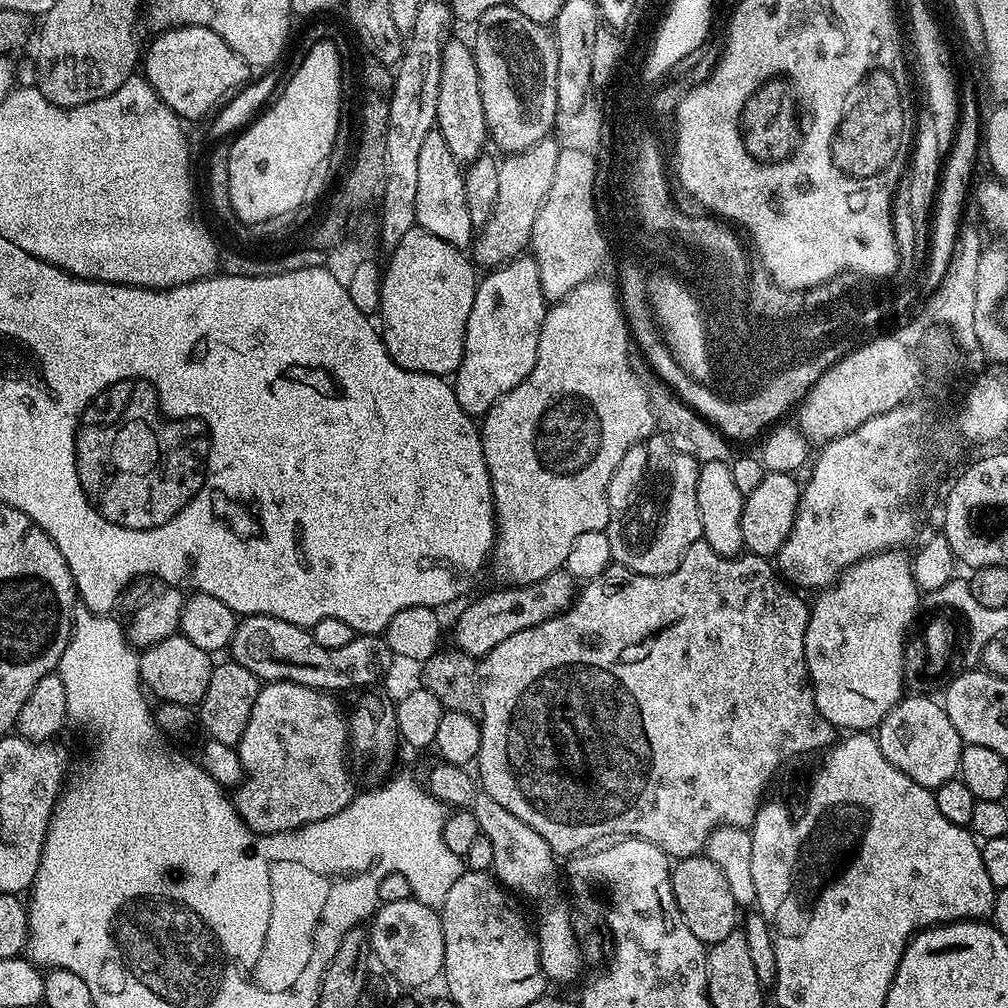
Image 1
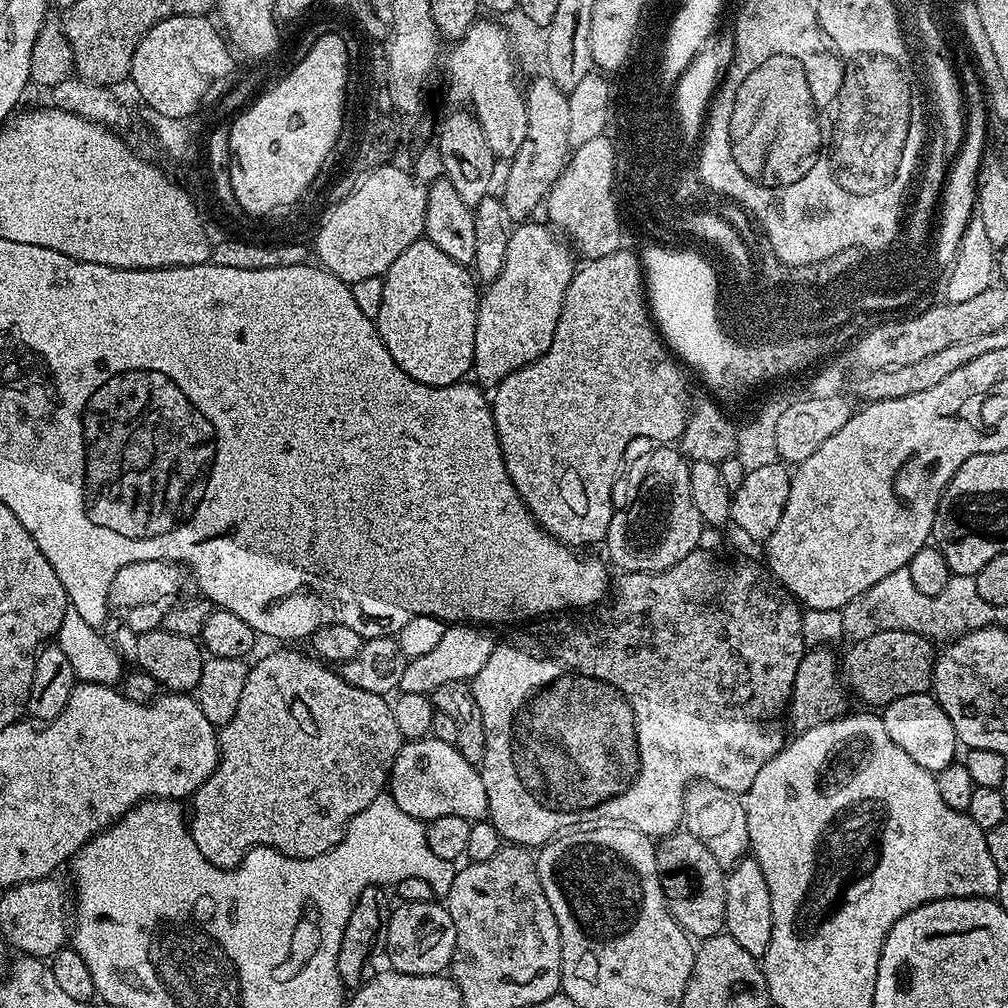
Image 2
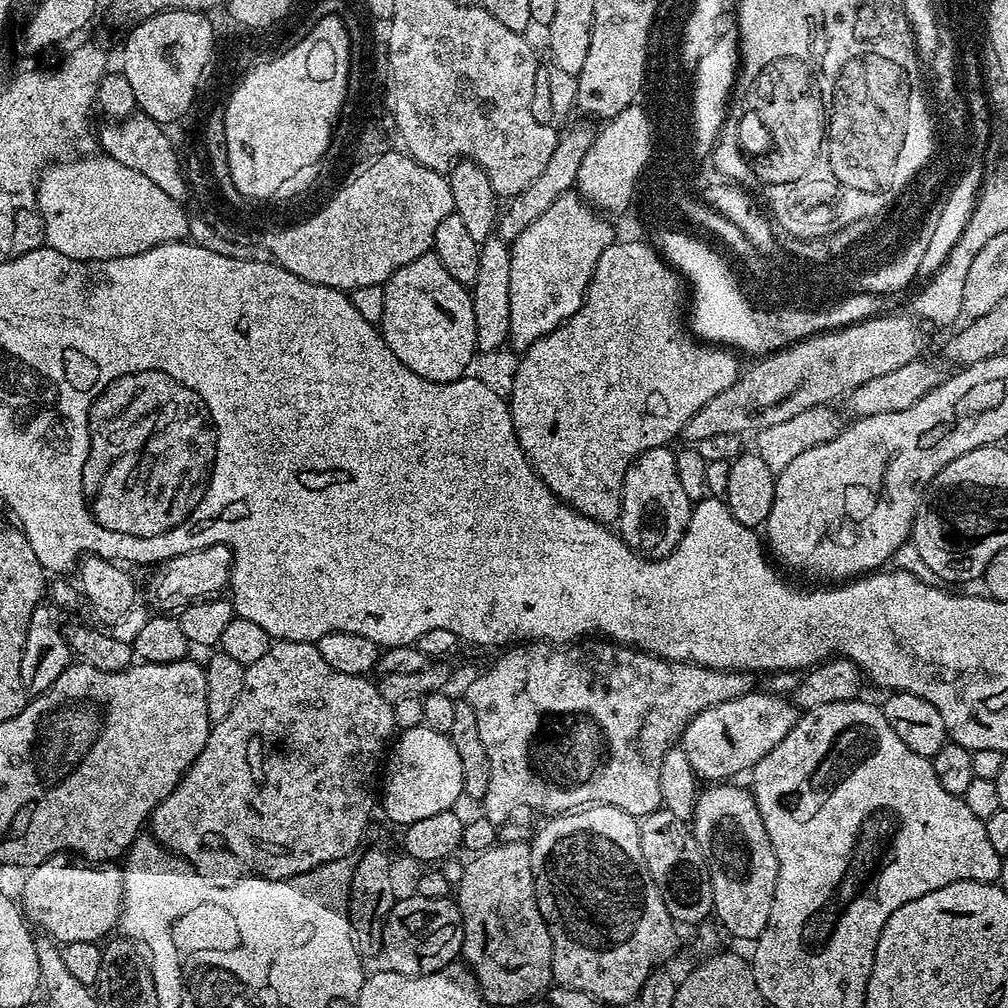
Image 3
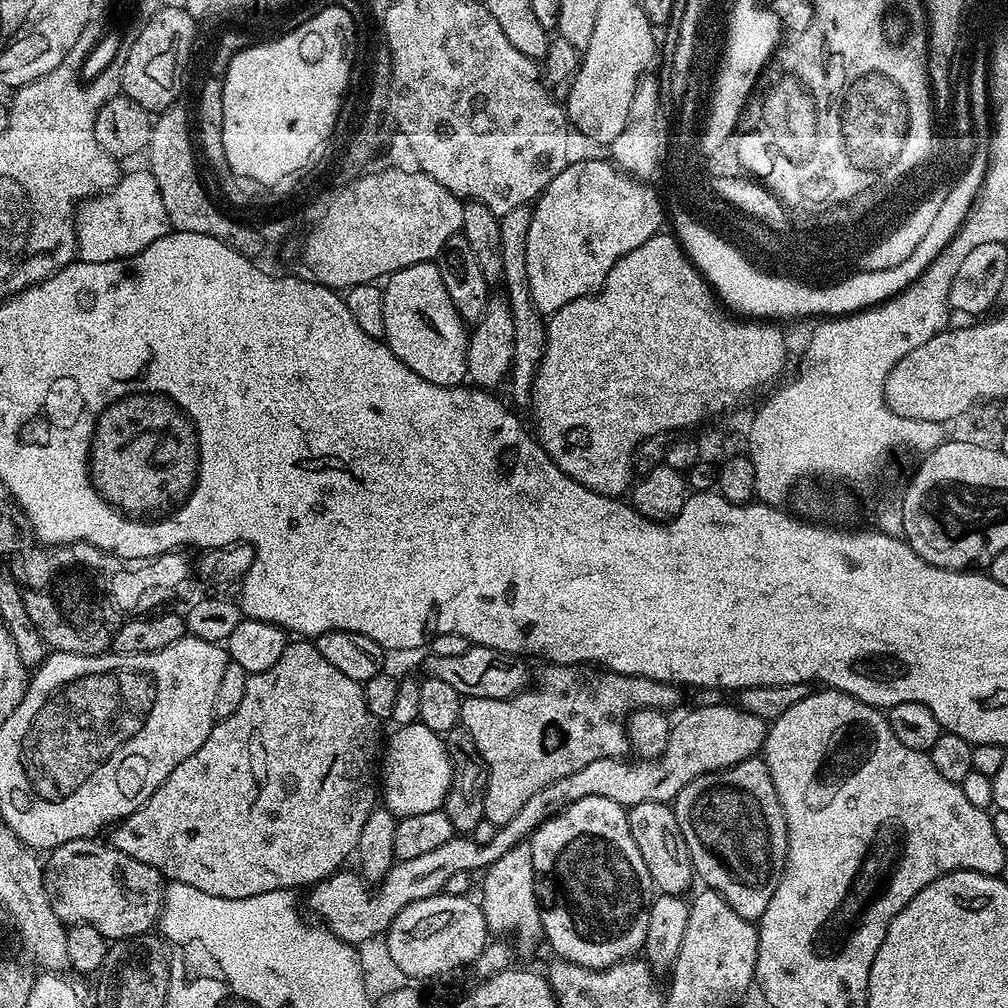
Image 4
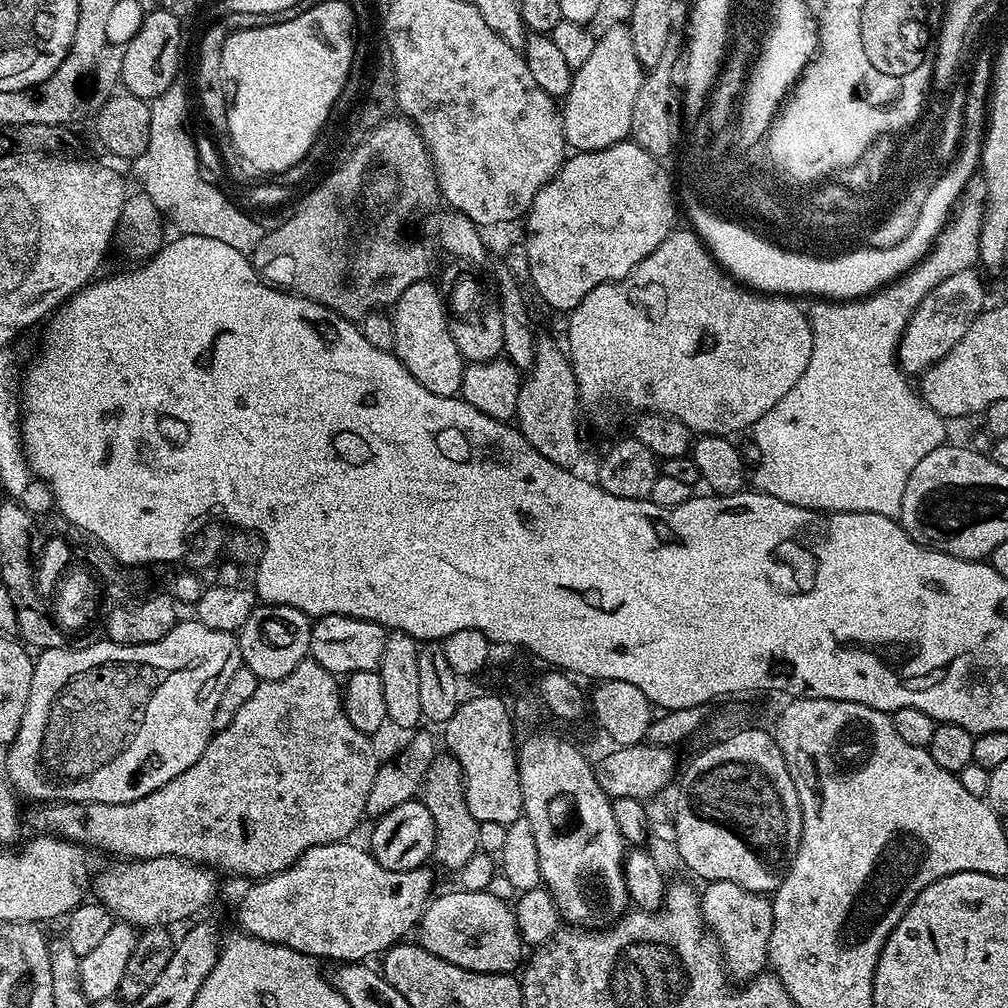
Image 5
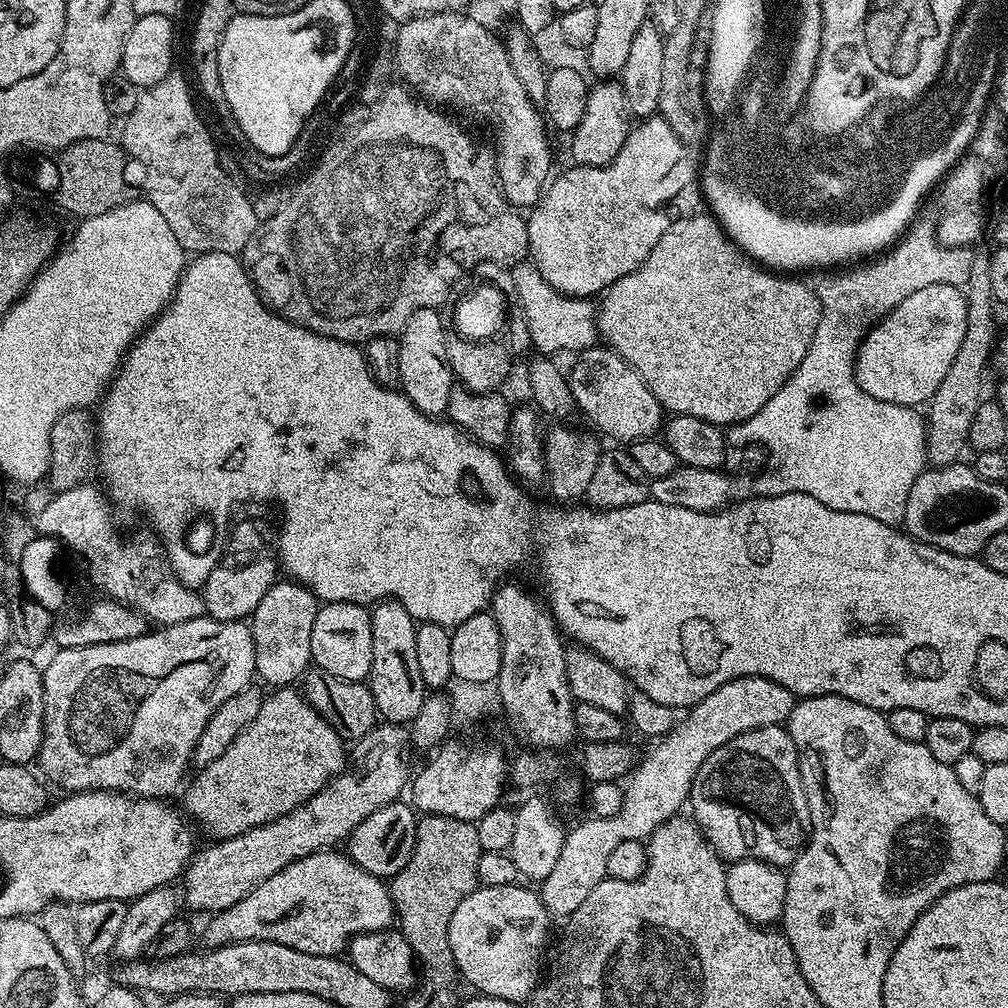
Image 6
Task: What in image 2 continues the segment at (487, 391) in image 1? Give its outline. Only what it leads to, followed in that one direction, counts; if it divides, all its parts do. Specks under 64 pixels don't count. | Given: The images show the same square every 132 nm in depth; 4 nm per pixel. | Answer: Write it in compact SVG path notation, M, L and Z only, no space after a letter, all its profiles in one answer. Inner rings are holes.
M517 223L509 231L506 262L502 266L498 278L494 278L494 282L483 289L478 300L472 372L474 376L477 376L475 379L481 385L495 386L510 374L514 374L514 370L522 370L522 366L526 366L542 354L546 354L550 350L550 342L554 338L558 318L562 314L562 302L574 271L574 263L572 264L574 252L547 223L532 223Z

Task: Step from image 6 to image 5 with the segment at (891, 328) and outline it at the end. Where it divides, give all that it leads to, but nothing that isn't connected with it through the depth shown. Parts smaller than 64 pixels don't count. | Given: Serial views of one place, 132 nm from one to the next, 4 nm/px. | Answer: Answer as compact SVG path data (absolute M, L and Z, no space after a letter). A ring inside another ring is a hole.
M975 267L958 270L958 274L950 274L946 282L938 282L938 286L934 286L934 290L922 298L900 339L898 363L901 372L923 374L931 364L938 363L953 348L962 334L966 334L970 322L974 322L974 318L986 307L984 284L979 275L981 273Z

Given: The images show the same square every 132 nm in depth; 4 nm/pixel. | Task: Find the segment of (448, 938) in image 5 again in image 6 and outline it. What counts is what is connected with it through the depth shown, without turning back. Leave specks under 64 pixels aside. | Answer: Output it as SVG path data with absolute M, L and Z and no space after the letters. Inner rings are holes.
M519 883L510 886L477 886L462 902L458 902L458 910L450 918L448 937L450 938L450 954L454 954L456 971L468 984L473 984L475 991L481 996L493 996L503 1000L524 1002L531 997L537 984L542 979L540 959L544 956L544 943L548 940L548 923L550 917L546 906L540 900L539 891L520 888Z

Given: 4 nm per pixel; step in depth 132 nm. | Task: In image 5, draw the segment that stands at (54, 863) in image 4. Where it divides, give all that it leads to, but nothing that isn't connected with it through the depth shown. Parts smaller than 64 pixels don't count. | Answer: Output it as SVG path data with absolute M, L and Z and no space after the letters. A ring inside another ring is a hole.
M163 856L162 858L154 858L153 860L133 860L131 862L116 862L116 865L113 868L108 868L105 872L100 873L97 878L95 875L94 878L94 888L96 884L96 896L95 899L99 901L99 903L104 904L107 908L112 911L113 917L117 921L130 923L134 925L137 929L143 930L145 928L163 928L165 926L173 926L172 924L180 924L183 920L191 921L193 917L192 915L195 912L200 912L204 907L207 906L208 903L211 902L212 899L216 896L216 879L218 879L217 873L212 871L210 868L197 865L192 863L189 860L182 860L180 858L174 858L173 856Z

